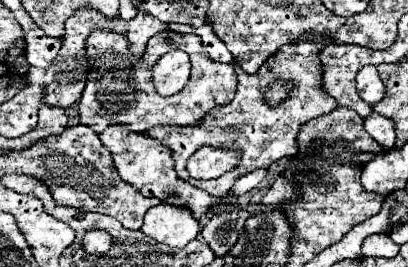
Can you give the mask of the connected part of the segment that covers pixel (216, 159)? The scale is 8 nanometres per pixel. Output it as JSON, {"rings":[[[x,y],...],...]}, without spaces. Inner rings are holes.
{"rings":[[[200,148],[187,160],[187,171],[191,178],[219,178],[221,174],[235,168],[239,160],[239,152],[215,150],[215,148]]]}

